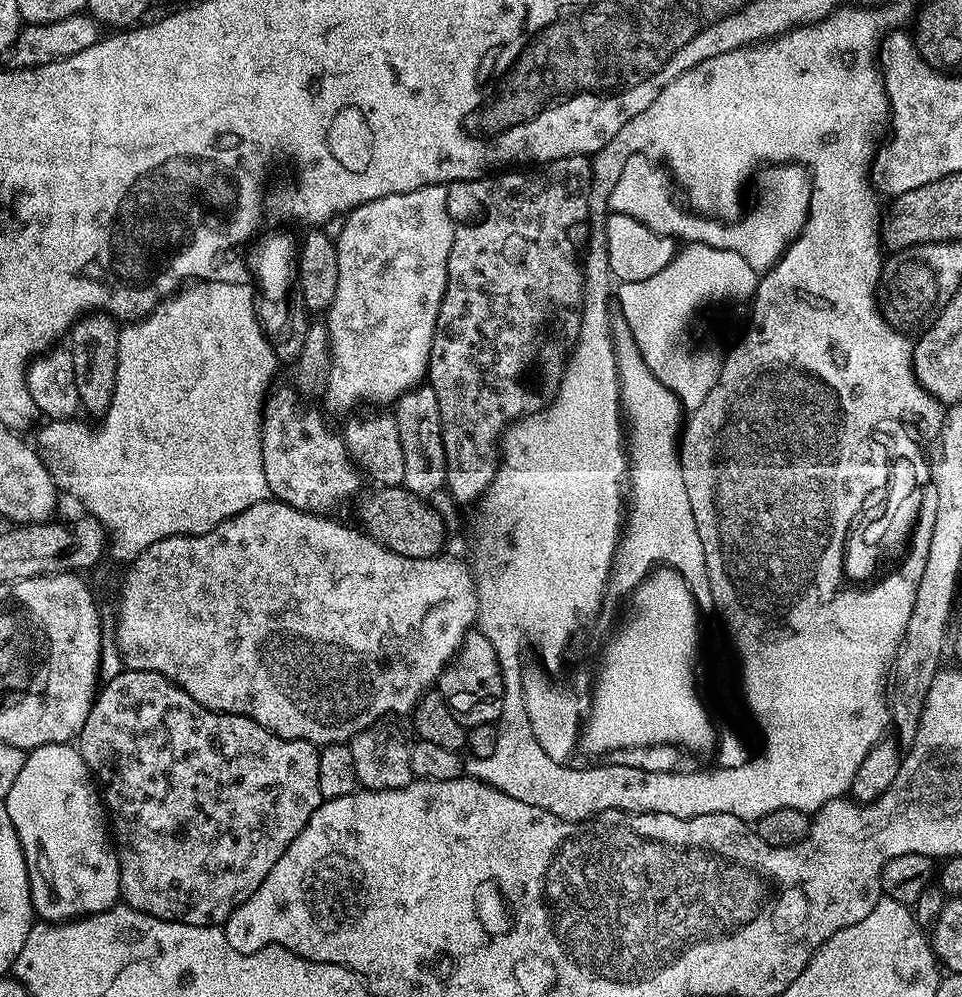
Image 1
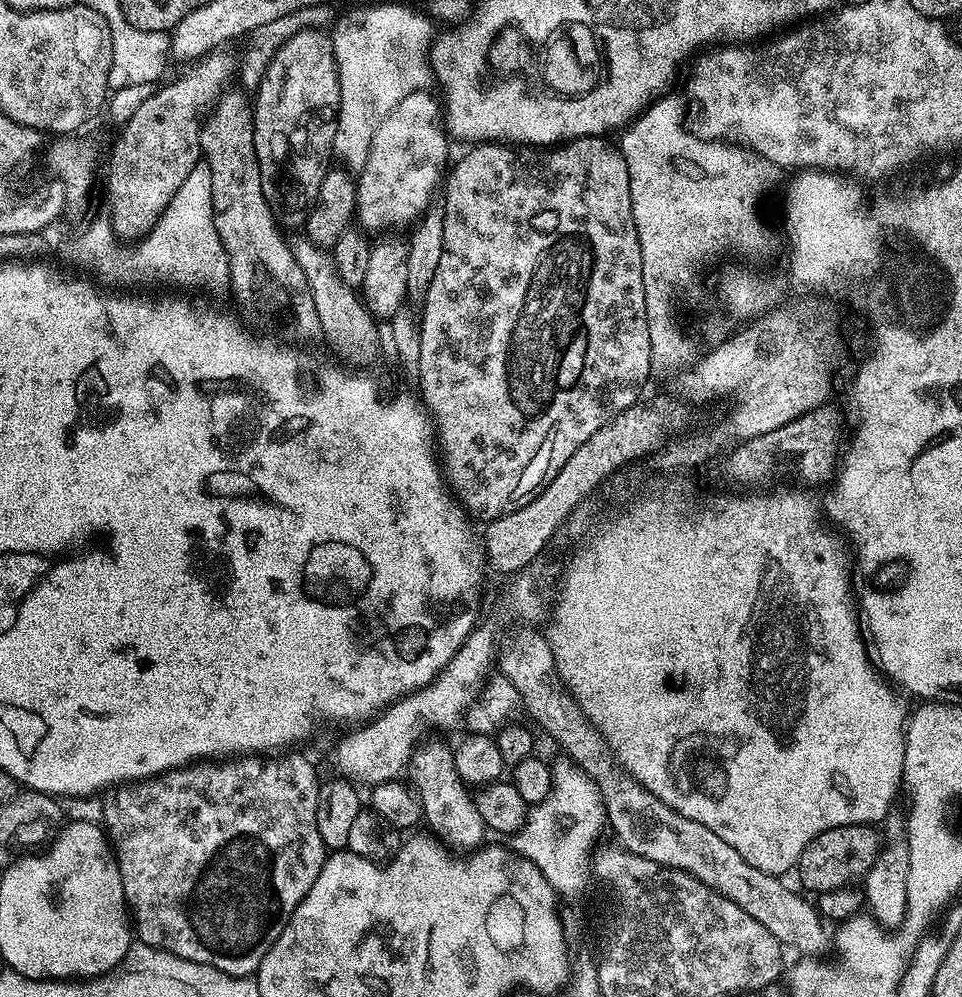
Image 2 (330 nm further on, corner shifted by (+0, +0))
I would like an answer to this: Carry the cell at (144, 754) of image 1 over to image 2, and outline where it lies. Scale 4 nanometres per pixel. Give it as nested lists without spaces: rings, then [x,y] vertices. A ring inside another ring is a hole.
[[[286,754],[281,758],[238,758],[233,762],[198,762],[115,789],[116,800],[105,803],[102,824],[112,851],[116,853],[118,870],[122,874],[122,890],[134,925],[134,936],[139,943],[161,948],[208,968],[217,968],[231,976],[255,977],[262,966],[262,958],[266,958],[266,950],[278,942],[282,930],[286,930],[286,922],[290,922],[302,898],[310,894],[310,886],[314,886],[314,878],[318,878],[326,859],[322,834],[318,834],[318,794],[322,780],[316,777],[316,768],[306,757],[292,755],[296,754]]]

